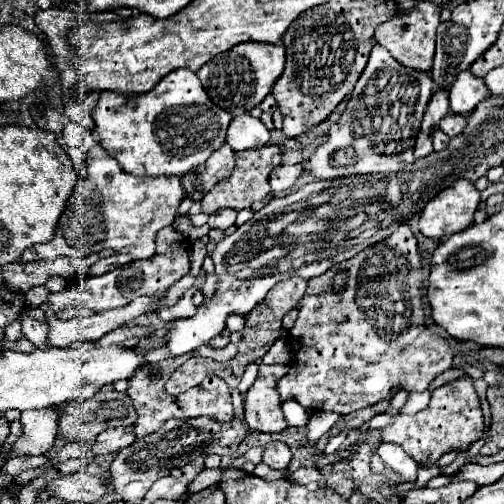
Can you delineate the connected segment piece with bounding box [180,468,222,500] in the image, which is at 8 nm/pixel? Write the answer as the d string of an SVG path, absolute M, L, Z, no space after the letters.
M222 468L202 470L202 472L200 472L200 474L186 486L186 494L184 494L180 500L186 500L190 494L194 494L194 492L202 492L202 490L206 490L208 486L216 484L216 480L220 480L220 472L222 472Z

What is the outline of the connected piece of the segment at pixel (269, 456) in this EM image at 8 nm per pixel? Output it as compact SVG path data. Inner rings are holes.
M282 442L266 444L266 452L262 458L264 464L268 464L270 468L288 468L290 460L292 460L292 452L286 444L282 444Z

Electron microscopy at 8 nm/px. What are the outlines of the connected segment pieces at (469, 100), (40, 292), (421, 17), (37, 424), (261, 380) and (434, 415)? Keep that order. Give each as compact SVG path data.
M460 72L456 76L456 84L450 88L450 108L454 114L470 114L474 108L488 96L488 88L484 88L484 80L474 78L468 72Z
M36 286L36 288L28 290L24 296L26 296L26 302L28 302L30 308L38 308L38 306L42 306L46 302L48 290L46 290L46 286Z
M418 2L410 10L400 10L392 20L380 24L376 28L376 40L384 46L402 66L428 72L432 66L434 56L434 42L436 42L436 28L440 24L440 6L432 2Z
M56 407L22 412L22 434L6 454L8 458L18 456L42 456L46 454L58 436L58 411Z
M260 364L260 374L248 390L244 402L244 420L250 430L282 432L288 428L288 422L282 414L282 398L276 390L276 380L286 374L286 364Z
M466 376L436 388L426 410L414 416L396 416L394 424L380 430L380 436L382 442L394 442L402 446L418 464L436 464L442 454L450 450L460 452L468 448L482 434L482 430L484 418L480 410L480 400L472 386L472 378Z

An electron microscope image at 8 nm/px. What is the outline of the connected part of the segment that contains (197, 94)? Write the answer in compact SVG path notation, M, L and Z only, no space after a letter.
M174 70L150 92L116 94L102 92L94 110L94 134L124 172L136 176L182 176L224 144L232 116L212 104L198 76L190 70Z

